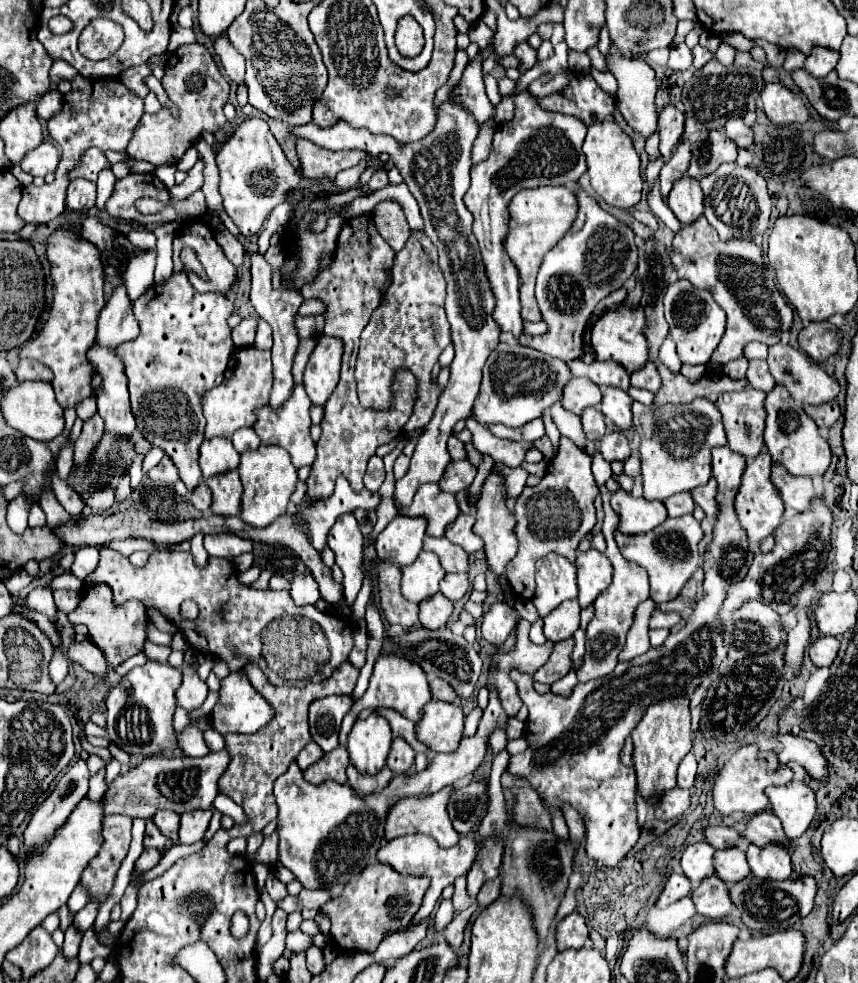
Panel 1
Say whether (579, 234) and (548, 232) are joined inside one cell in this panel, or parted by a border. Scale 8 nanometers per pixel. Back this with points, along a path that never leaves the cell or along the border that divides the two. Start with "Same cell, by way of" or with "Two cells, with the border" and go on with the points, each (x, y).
Two cells, with the border (541, 312), (536, 301), (536, 277), (545, 254), (561, 238), (565, 237), (565, 234), (569, 232), (577, 217), (578, 200), (575, 192)

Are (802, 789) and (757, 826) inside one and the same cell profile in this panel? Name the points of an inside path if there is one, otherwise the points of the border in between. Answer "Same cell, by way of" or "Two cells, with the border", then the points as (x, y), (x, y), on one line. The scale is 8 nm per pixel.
Two cells, with the border (769, 810), (773, 811), (773, 814), (777, 816), (779, 820), (781, 820), (782, 831), (785, 833), (785, 836), (787, 836), (787, 838), (790, 840)

